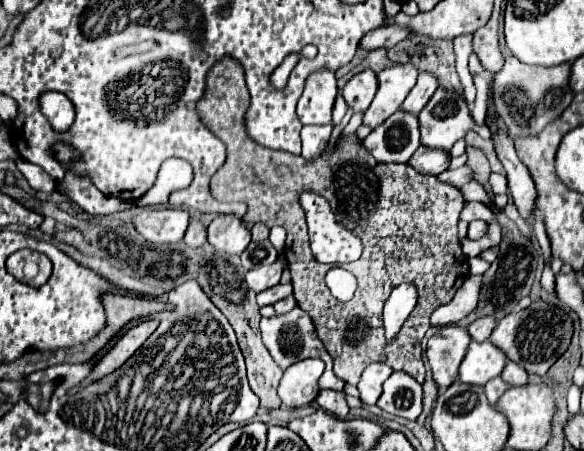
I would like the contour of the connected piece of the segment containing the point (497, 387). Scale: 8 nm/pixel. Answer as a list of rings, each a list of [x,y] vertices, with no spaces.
[[[501,377],[491,379],[491,381],[485,385],[485,393],[487,393],[489,403],[491,403],[491,405],[495,405],[495,403],[501,399],[501,395],[503,395],[507,389],[509,389],[509,385],[507,385],[507,383],[505,383]]]

